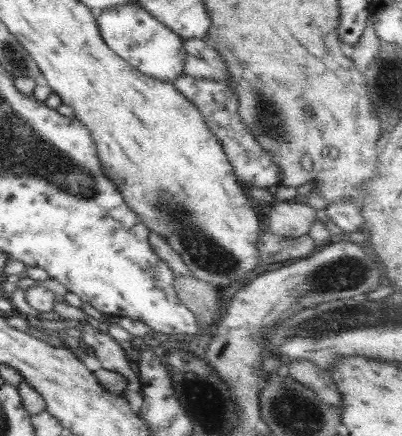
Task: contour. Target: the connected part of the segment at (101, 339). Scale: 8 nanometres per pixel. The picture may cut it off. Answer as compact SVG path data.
M65 301L54 302L53 310L55 314L59 314L60 320L79 322L81 325L77 326L77 329L81 332L80 341L93 350L93 354L97 356L97 360L101 363L101 368L121 374L130 383L128 388L121 393L121 396L127 399L128 391L129 393L140 391L141 384L135 366L127 360L126 351L115 342L109 333L101 331L98 324L93 322L81 307L71 306Z

